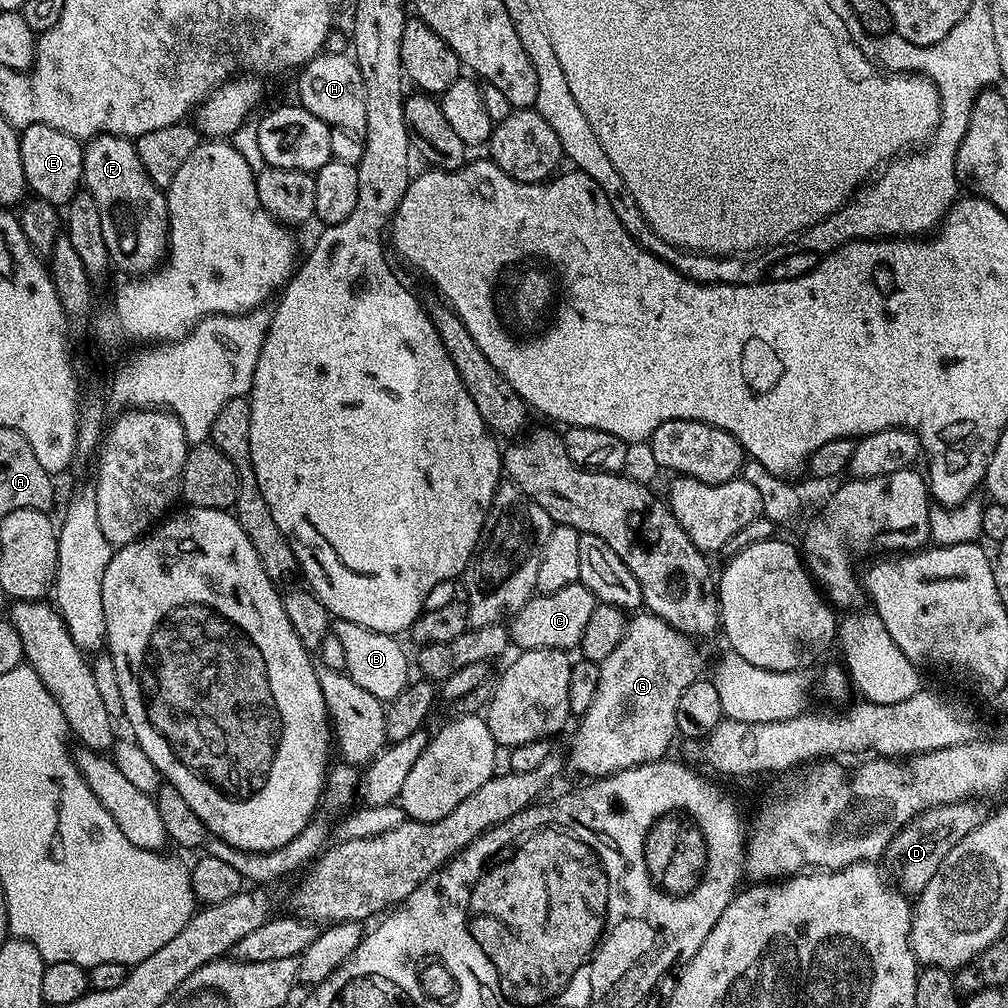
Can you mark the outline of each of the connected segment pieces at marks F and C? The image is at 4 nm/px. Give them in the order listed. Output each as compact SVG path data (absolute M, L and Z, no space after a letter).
M94 136L83 145L84 178L83 187L98 202L102 210L108 208L125 208L124 216L105 214L102 218L102 234L106 234L106 250L109 261L116 264L129 277L143 278L155 272L164 263L168 255L168 198L155 182L146 174L142 166L142 158L138 158L136 145L127 136Z
M582 583L562 586L562 590L533 595L512 617L507 625L511 643L517 649L530 650L558 650L568 652L579 645L582 630L586 630L586 622L590 614L594 614L597 606L596 595Z

